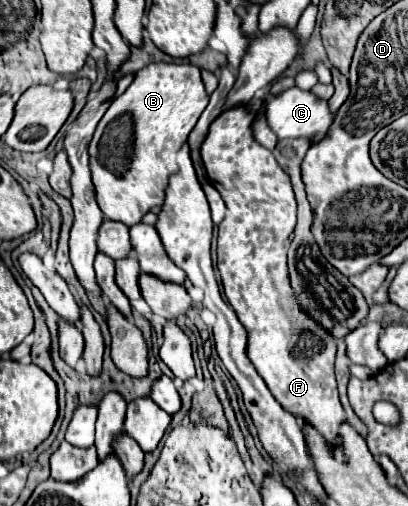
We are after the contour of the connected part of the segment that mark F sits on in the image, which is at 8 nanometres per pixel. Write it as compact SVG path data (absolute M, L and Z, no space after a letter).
M246 106L224 110L208 130L206 140L202 142L202 162L212 180L214 188L220 192L226 202L226 216L218 224L218 270L224 286L224 294L228 304L234 308L238 320L244 324L248 332L248 358L254 364L256 372L262 376L272 396L294 414L300 422L318 428L326 442L330 444L334 456L346 460L342 454L342 442L338 436L338 428L346 422L344 408L338 400L336 378L334 378L334 354L336 342L330 334L326 334L314 320L306 318L294 306L294 294L286 280L286 252L296 224L296 200L292 192L292 184L288 174L276 164L270 150L256 142L252 134L254 112Z

